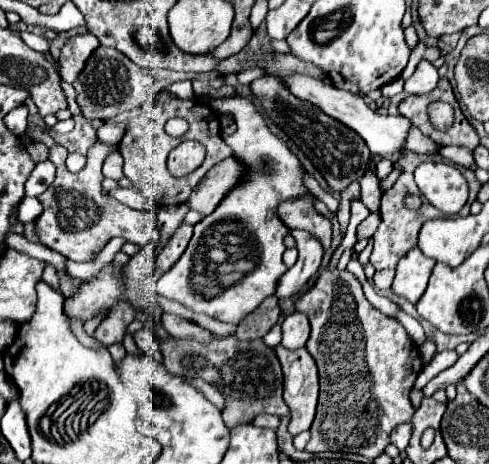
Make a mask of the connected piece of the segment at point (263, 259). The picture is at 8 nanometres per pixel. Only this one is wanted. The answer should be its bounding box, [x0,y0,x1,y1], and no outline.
[156,97,306,325]

